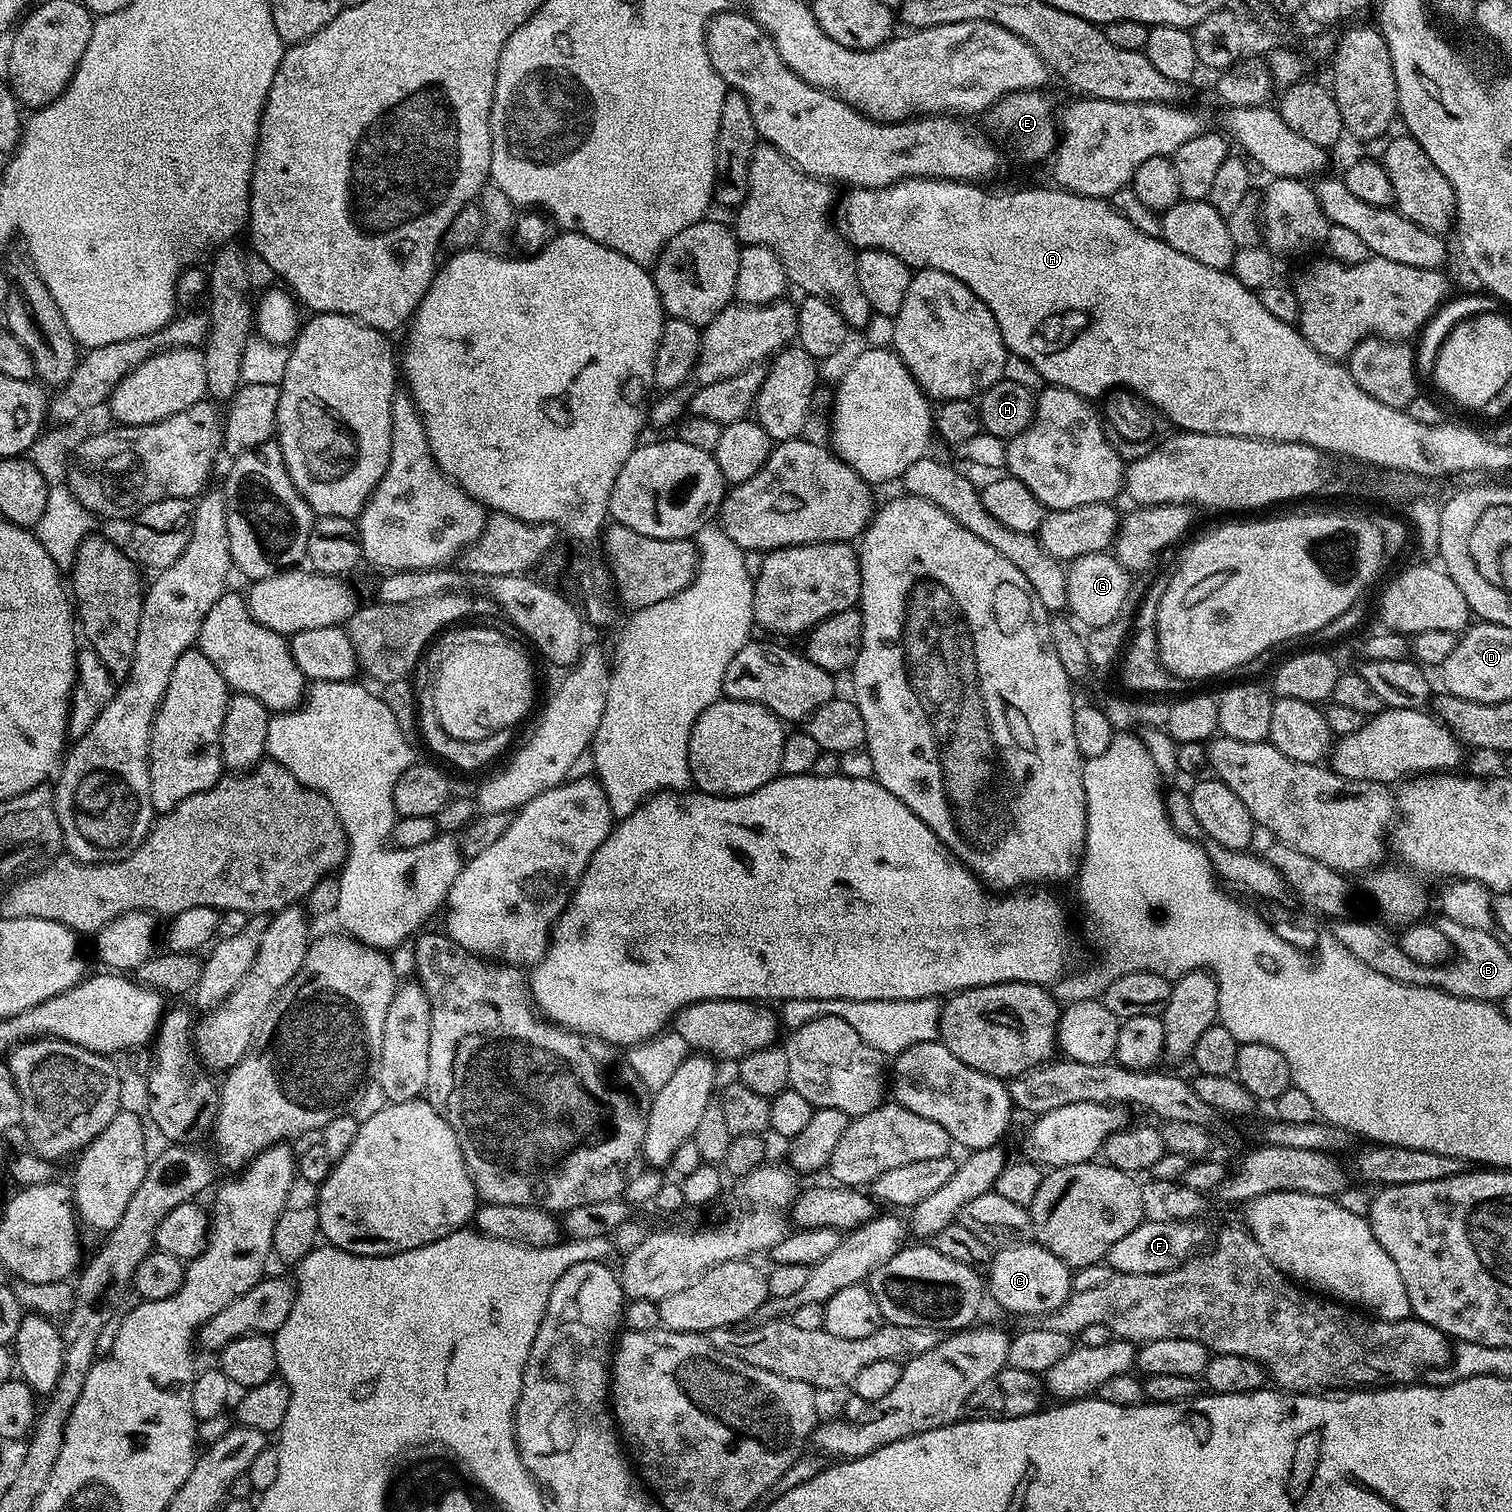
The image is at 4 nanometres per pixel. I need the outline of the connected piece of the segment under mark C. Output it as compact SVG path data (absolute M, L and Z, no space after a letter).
M1035 1242L1010 1244L1001 1247L992 1257L992 1266L986 1273L986 1292L1000 1308L1017 1312L1020 1316L1039 1318L1058 1310L1072 1289L1073 1273L1050 1250Z

